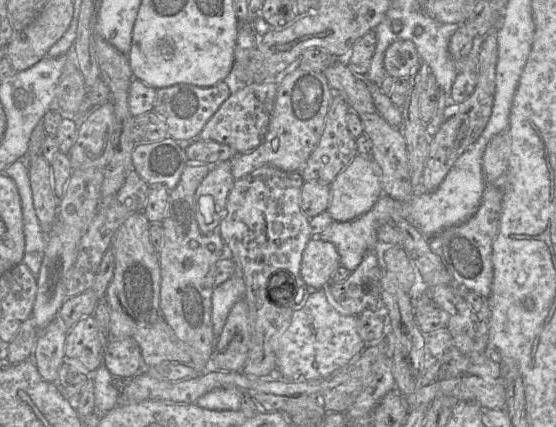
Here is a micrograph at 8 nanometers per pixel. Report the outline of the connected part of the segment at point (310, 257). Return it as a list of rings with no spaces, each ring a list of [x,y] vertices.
[[[310,239],[303,251],[300,275],[306,286],[320,290],[330,283],[339,266],[340,256],[332,243]]]

